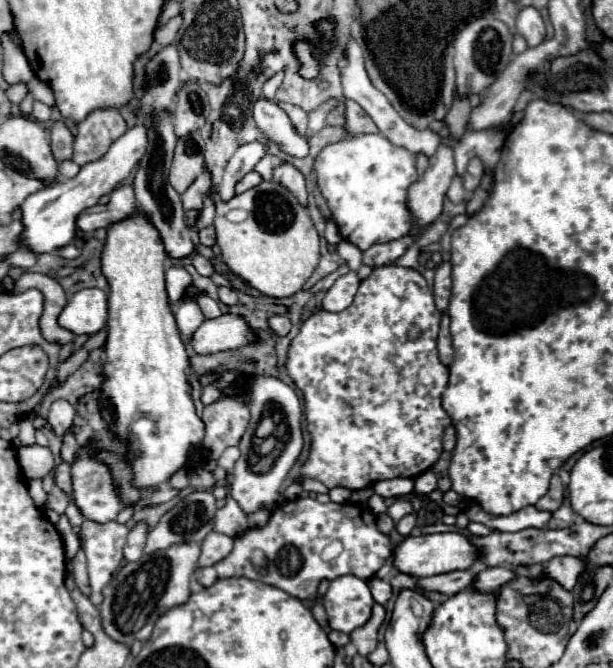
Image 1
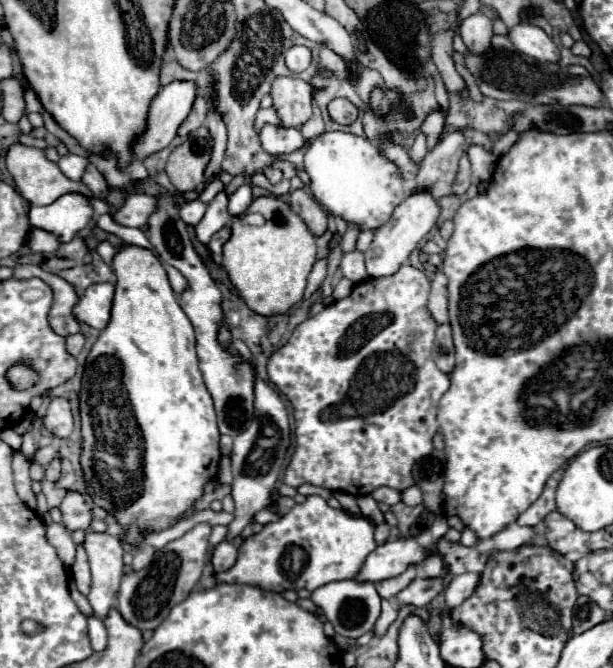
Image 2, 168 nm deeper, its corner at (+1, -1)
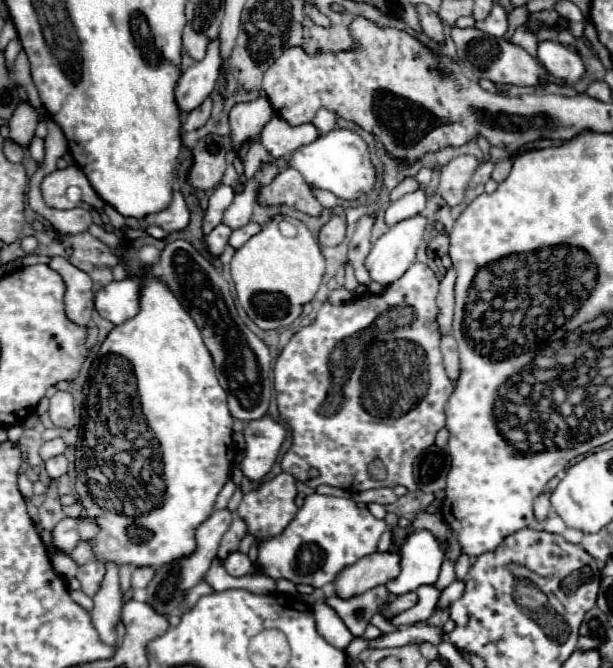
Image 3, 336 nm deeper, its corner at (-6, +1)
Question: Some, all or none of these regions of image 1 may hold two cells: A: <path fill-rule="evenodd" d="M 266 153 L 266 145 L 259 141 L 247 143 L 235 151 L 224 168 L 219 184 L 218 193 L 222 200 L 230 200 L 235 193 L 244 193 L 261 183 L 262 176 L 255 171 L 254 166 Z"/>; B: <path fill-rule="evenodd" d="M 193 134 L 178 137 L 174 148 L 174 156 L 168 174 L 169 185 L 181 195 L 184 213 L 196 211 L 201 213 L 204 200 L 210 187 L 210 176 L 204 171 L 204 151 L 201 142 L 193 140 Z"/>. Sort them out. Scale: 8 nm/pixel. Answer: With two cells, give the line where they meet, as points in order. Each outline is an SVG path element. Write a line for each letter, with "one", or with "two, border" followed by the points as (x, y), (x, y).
A: two, border (253, 169), (248, 171), (234, 185), (235, 192)
B: two, border (203, 170), (191, 183), (180, 194)

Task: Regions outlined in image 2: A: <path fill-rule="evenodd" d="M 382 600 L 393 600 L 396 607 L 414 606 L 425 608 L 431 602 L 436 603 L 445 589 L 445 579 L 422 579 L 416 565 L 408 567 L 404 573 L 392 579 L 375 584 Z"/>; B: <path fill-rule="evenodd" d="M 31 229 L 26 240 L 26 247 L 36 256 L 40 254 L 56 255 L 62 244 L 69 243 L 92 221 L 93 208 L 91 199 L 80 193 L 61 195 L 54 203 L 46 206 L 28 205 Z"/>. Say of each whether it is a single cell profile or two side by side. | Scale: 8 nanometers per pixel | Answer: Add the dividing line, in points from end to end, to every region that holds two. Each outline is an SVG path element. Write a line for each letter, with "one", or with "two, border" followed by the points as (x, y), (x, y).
A: two, border (418, 576), (404, 587), (393, 600)
B: two, border (31, 227), (38, 226), (44, 228), (62, 243)

